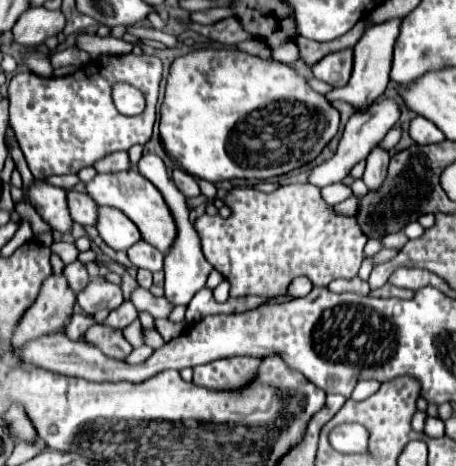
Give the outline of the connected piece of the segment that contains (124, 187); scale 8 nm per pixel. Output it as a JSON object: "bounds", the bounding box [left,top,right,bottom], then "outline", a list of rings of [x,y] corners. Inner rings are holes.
{"bounds":[87,170,177,254],"outline":[[[125,170],[125,172],[115,172],[115,174],[97,174],[87,184],[87,194],[91,194],[91,198],[97,204],[123,210],[129,216],[129,220],[139,228],[143,240],[147,240],[151,246],[155,246],[161,254],[167,254],[169,248],[173,246],[173,242],[177,238],[175,218],[173,218],[167,202],[163,200],[161,192],[139,172]]]}

